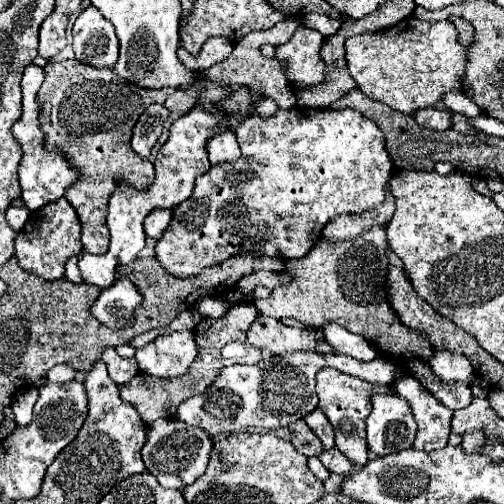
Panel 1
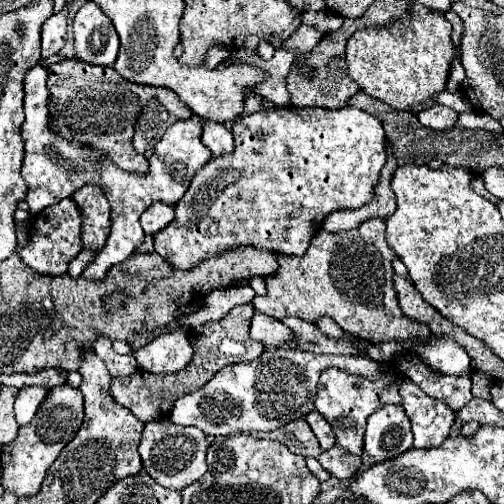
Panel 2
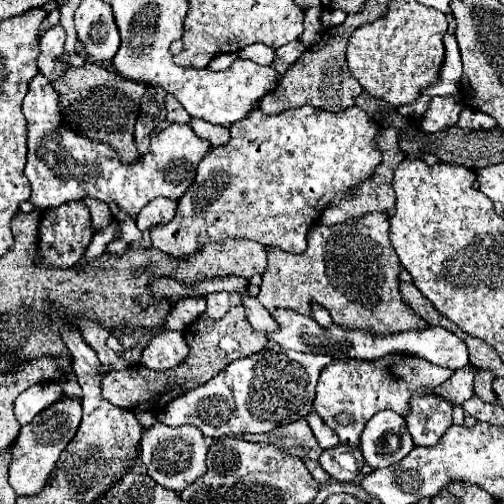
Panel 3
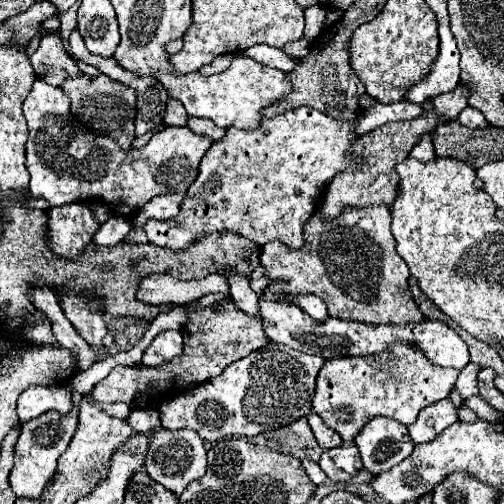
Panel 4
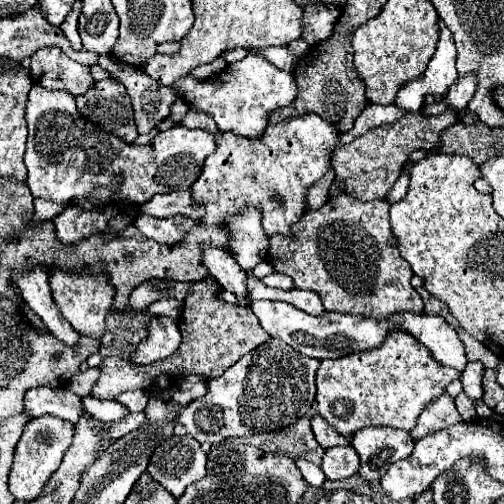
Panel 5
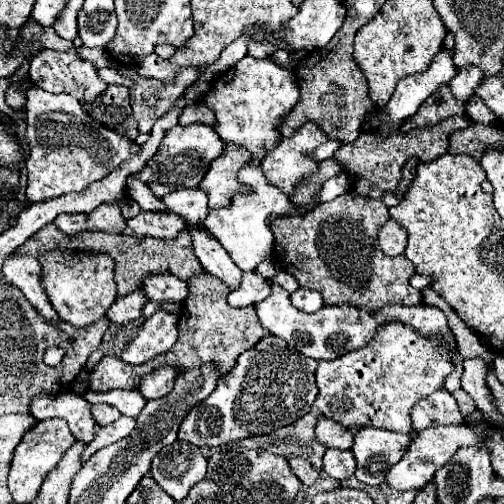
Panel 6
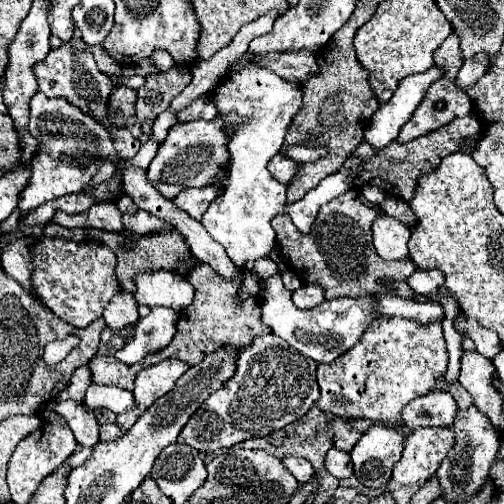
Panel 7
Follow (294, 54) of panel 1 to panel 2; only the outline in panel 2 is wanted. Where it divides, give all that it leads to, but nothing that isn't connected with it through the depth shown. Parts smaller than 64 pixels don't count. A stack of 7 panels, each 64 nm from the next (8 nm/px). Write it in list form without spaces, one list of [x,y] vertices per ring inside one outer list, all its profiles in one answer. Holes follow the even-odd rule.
[[[302,24],[302,28],[298,28],[298,32],[284,46],[290,48],[290,50],[294,50],[296,52],[296,58],[302,60],[302,56],[306,52],[310,52],[320,40],[322,40],[322,34],[314,26]]]

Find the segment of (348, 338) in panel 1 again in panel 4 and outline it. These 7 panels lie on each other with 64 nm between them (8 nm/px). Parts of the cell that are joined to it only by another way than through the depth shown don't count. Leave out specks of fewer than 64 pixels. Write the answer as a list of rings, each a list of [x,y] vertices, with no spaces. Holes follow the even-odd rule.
[[[282,294],[282,296],[288,298],[290,302],[294,302],[298,308],[302,308],[304,312],[308,312],[316,320],[326,320],[328,318],[328,312],[326,312],[324,302],[318,296],[314,296],[314,294],[298,294],[298,296]]]

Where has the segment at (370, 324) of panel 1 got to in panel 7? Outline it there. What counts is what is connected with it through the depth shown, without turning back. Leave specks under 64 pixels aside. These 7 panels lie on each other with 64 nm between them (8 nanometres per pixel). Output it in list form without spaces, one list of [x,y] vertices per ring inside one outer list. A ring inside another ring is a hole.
[[[350,188],[320,208],[310,234],[298,232],[286,214],[278,214],[272,220],[272,228],[280,252],[290,258],[290,270],[294,270],[302,282],[322,286],[328,300],[336,296],[370,296],[382,288],[380,278],[388,278],[398,296],[412,298],[414,294],[408,288],[406,278],[416,270],[414,262],[386,262],[372,246],[370,226],[380,214],[382,210],[378,204],[368,202],[358,188]]]

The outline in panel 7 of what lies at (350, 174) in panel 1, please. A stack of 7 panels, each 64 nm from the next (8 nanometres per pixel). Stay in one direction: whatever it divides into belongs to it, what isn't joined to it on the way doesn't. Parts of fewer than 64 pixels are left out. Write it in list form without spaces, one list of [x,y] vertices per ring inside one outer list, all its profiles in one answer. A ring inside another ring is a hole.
[[[280,152],[280,154],[276,154],[276,156],[270,160],[268,170],[272,172],[272,176],[274,176],[276,180],[280,180],[282,184],[288,184],[288,182],[292,180],[294,172],[296,172],[296,166],[298,166],[298,162],[288,160],[288,158]],[[138,210],[136,214],[124,214],[122,224],[124,224],[126,230],[132,230],[138,236],[144,236],[144,234],[150,234],[150,232],[154,234],[154,232],[172,228],[168,222],[158,220],[156,216],[152,216],[150,212],[144,212],[144,210]]]

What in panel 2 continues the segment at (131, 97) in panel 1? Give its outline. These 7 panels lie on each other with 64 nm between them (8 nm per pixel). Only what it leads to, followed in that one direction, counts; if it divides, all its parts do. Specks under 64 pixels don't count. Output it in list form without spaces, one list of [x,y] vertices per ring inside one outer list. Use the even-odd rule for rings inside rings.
[[[58,62],[52,64],[48,70],[48,88],[50,88],[50,128],[58,134],[62,134],[62,138],[66,140],[78,140],[86,146],[92,146],[96,150],[104,150],[106,156],[110,160],[114,160],[116,166],[120,166],[122,170],[128,172],[146,172],[148,170],[148,160],[144,156],[140,156],[134,146],[132,146],[132,136],[134,136],[134,124],[136,118],[142,110],[142,104],[146,104],[150,98],[156,98],[160,102],[166,104],[166,110],[176,116],[178,120],[186,120],[190,118],[190,110],[184,102],[180,102],[180,98],[168,90],[168,88],[154,88],[154,86],[142,86],[142,84],[134,84],[124,80],[114,68],[108,66],[94,66],[94,64],[86,64],[86,62]],[[84,186],[80,188],[72,200],[82,210],[82,232],[84,232],[84,248],[102,250],[110,232],[110,204],[104,198],[102,190],[98,186]]]

